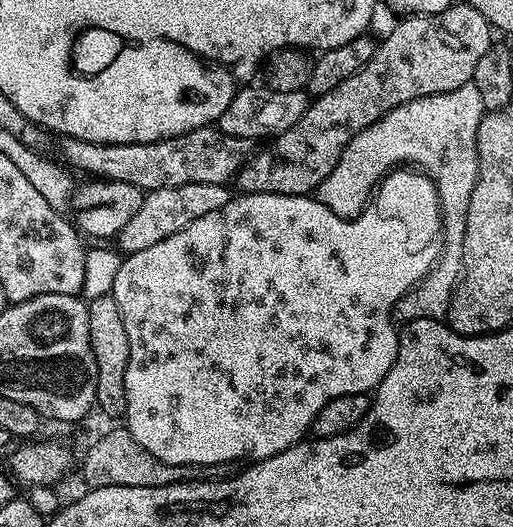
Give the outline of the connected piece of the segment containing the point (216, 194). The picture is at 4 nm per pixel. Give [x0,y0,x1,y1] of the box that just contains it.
[115,183,231,253]

